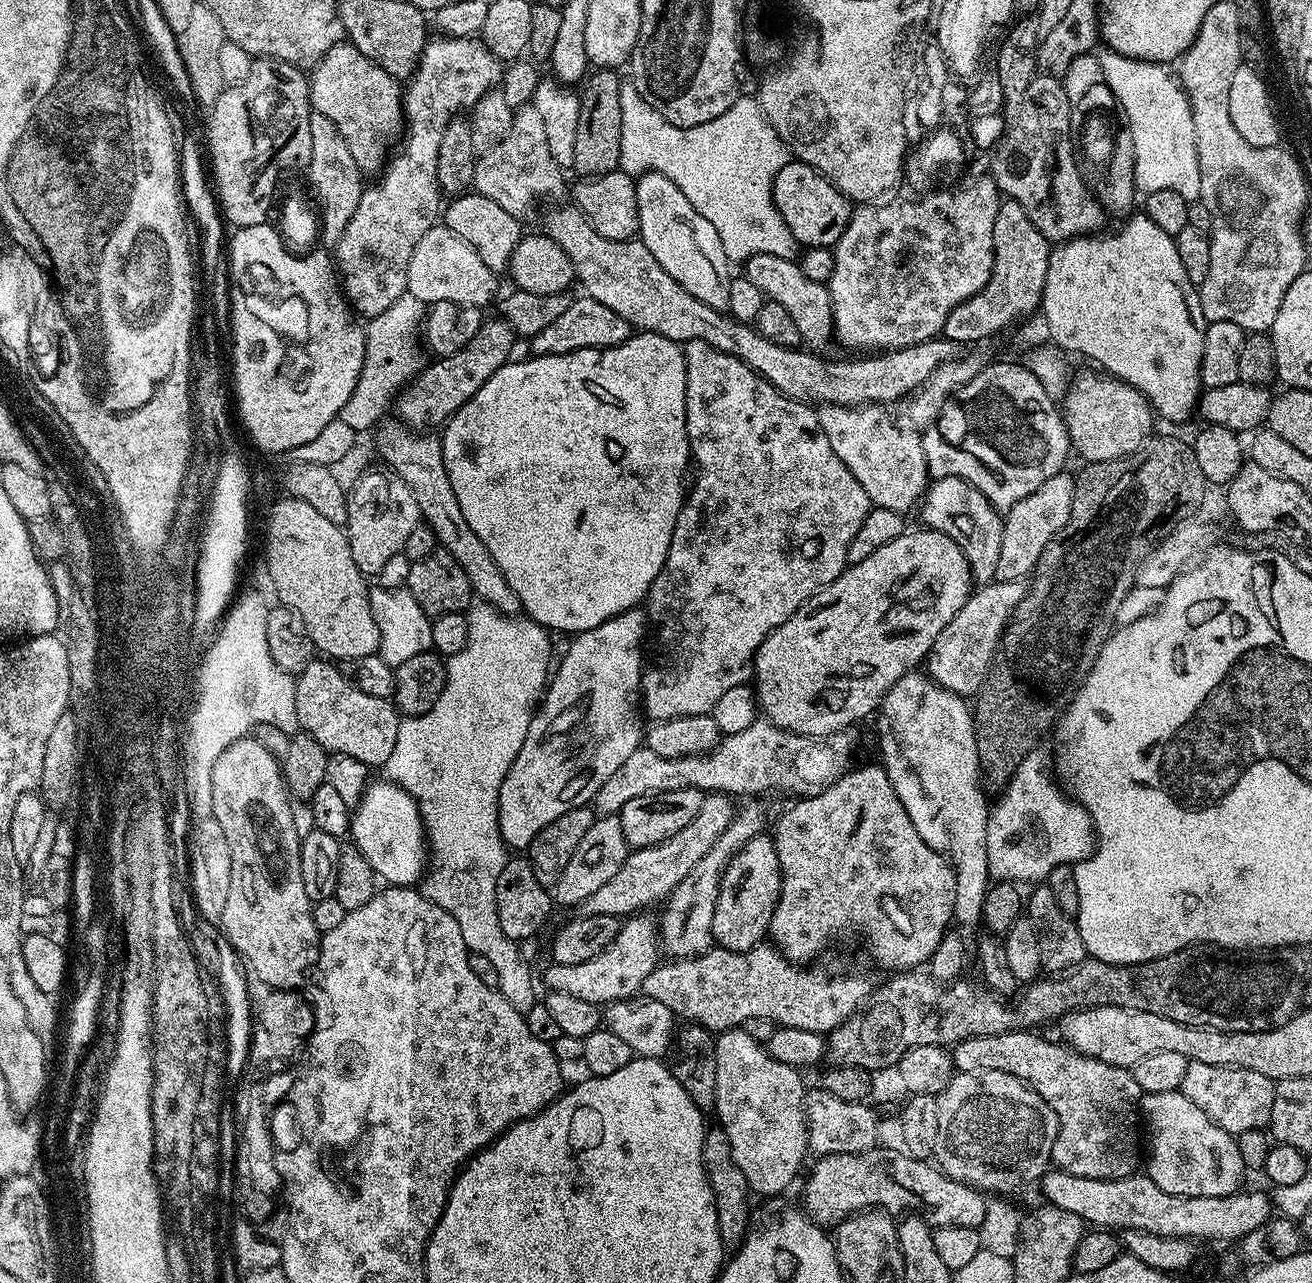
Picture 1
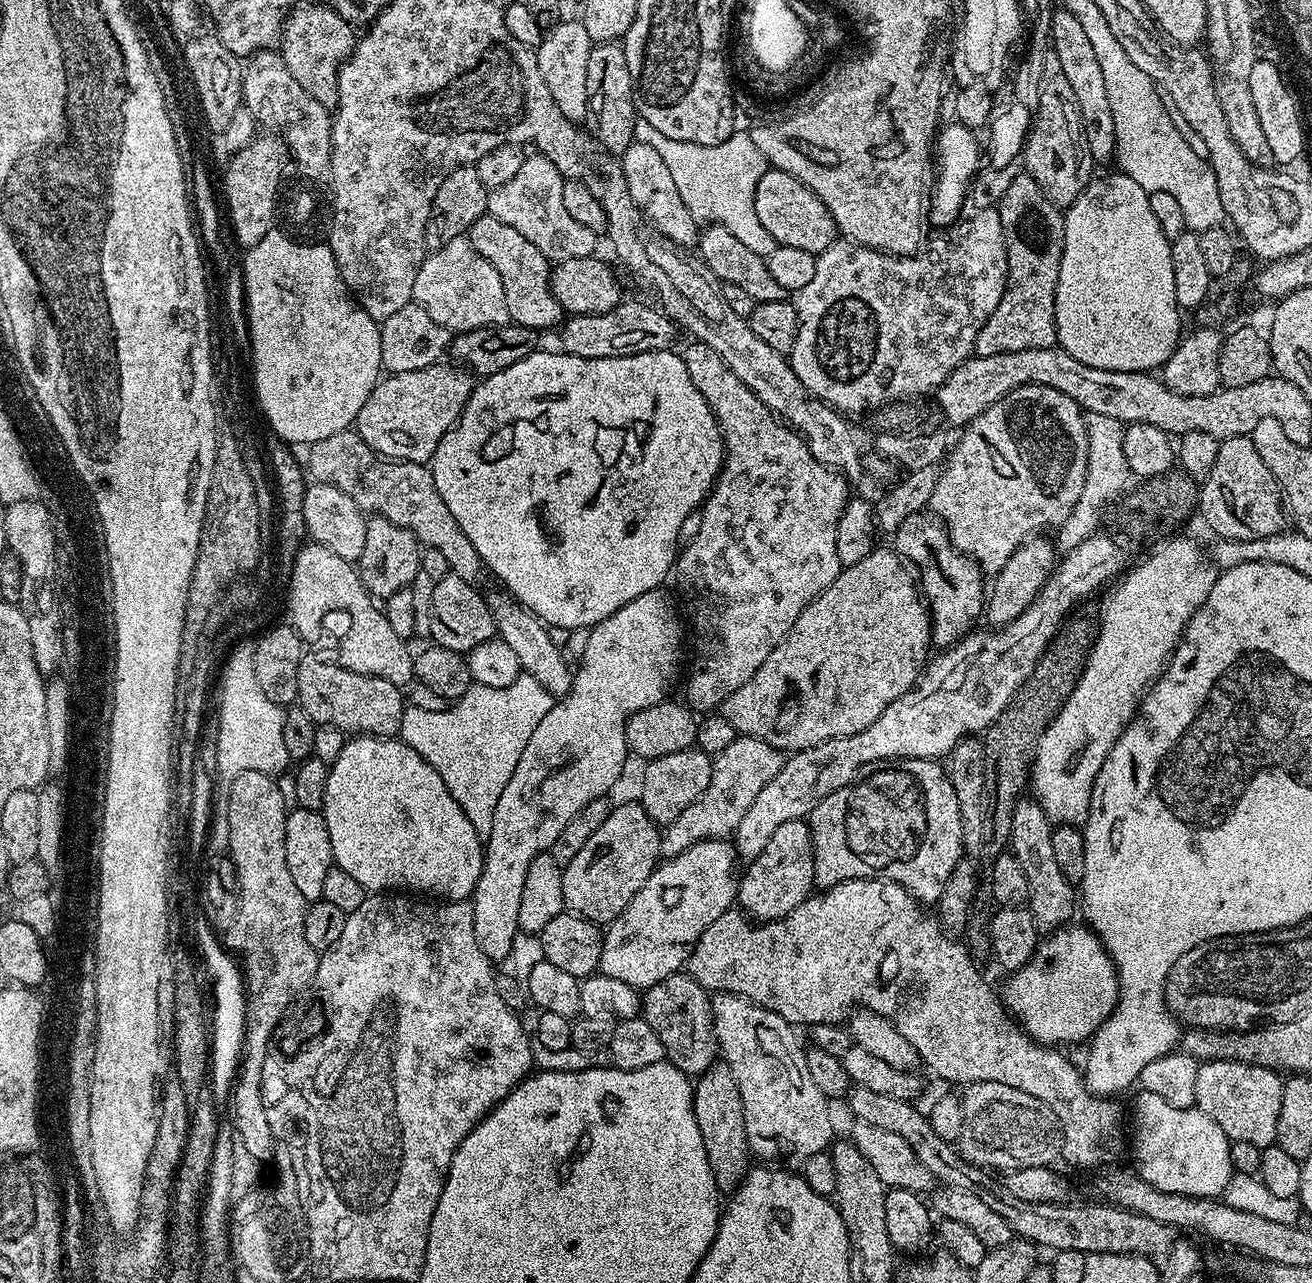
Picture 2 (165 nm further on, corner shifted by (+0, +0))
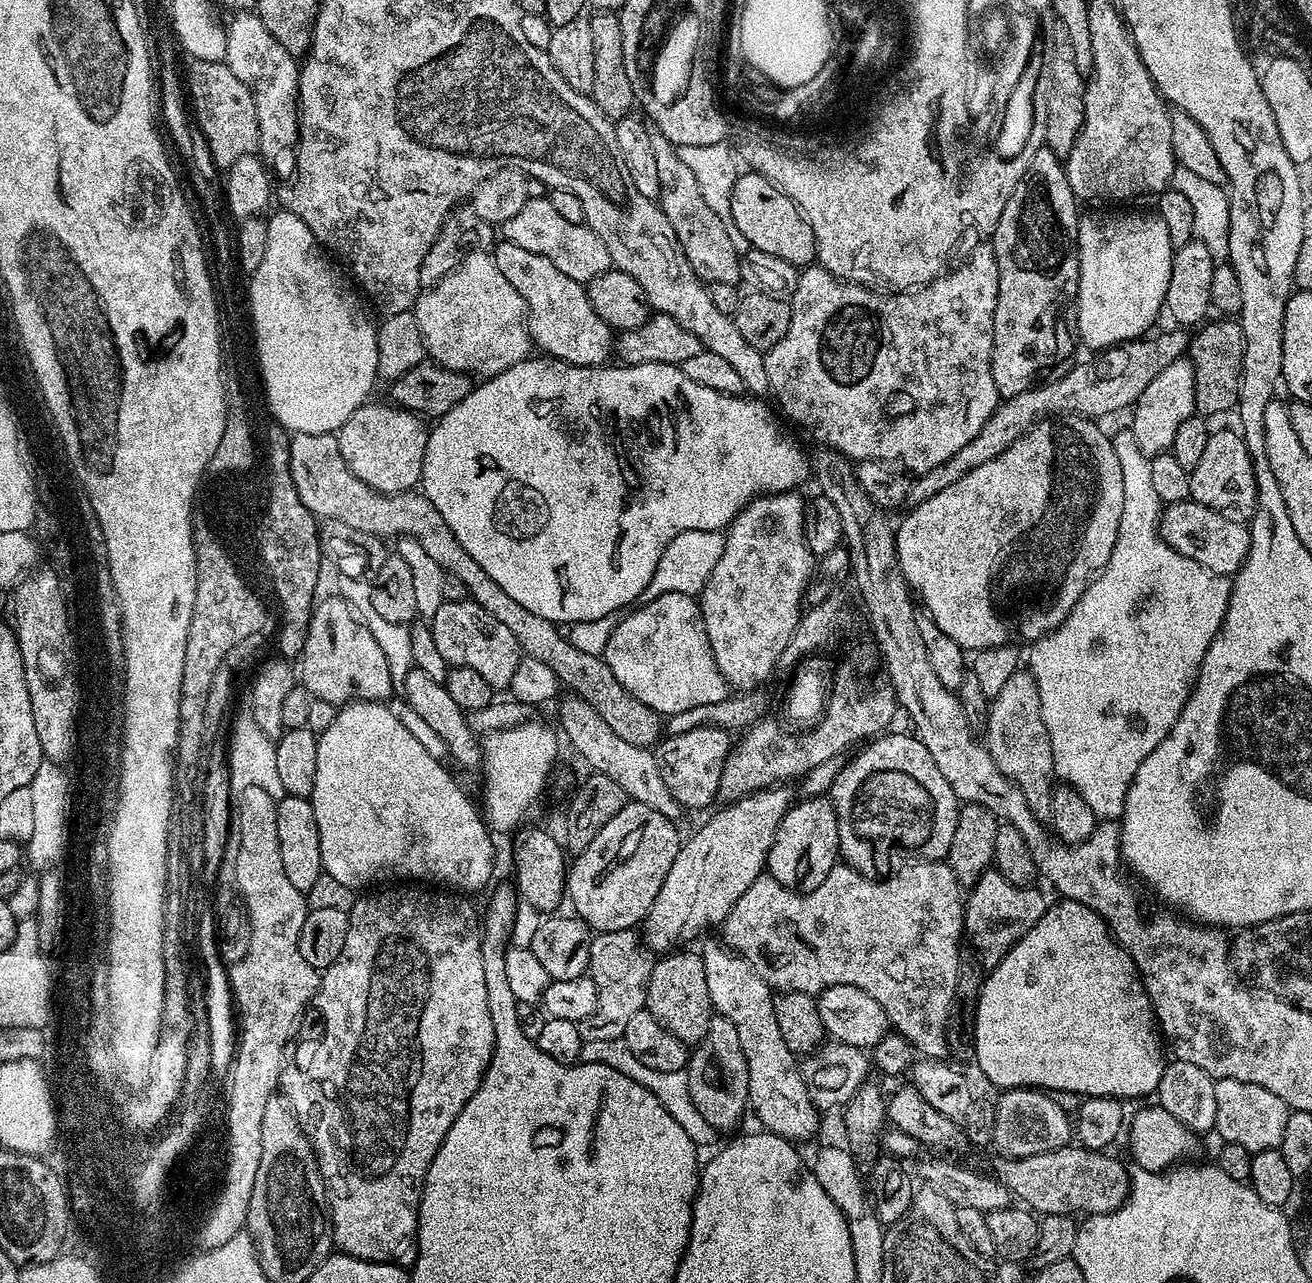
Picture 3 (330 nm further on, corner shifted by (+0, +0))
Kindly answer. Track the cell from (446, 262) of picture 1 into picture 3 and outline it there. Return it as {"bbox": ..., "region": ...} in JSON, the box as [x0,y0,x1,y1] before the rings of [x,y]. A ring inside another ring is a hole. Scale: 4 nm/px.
{"bbox":[414,251,534,378],"region":[[[487,251],[470,252],[453,272],[446,274],[442,282],[433,288],[421,291],[414,305],[418,330],[424,339],[425,353],[435,363],[455,372],[462,372],[472,378],[489,378],[529,359],[534,345],[528,334],[528,321],[522,294],[506,282],[502,270],[498,270],[495,259]]]}

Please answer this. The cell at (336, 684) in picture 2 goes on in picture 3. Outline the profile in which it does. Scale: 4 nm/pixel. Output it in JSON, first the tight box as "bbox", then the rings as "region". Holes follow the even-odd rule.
{"bbox":[298,594,394,706],"region":[[[339,594],[331,595],[325,600],[323,597],[312,610],[304,655],[298,660],[302,687],[313,698],[337,706],[358,700],[387,701],[393,695],[394,681],[382,646],[374,642],[374,634],[360,623],[352,607]]]}

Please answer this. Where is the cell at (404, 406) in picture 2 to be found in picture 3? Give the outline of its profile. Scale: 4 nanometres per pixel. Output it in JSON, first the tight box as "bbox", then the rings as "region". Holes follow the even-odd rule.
{"bbox":[340,402,429,494],"region":[[[366,402],[354,410],[340,427],[342,458],[355,476],[374,490],[389,494],[413,491],[420,483],[429,425],[415,412],[397,408],[391,402],[372,403]]]}

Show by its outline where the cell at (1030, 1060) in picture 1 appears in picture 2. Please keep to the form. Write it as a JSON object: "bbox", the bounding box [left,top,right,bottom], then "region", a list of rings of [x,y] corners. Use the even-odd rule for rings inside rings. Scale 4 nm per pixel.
{"bbox":[686,880,1126,1170],"region":[[[847,880],[827,889],[823,894],[809,895],[808,899],[803,900],[789,916],[784,916],[781,920],[753,922],[740,910],[729,910],[726,914],[722,914],[722,918],[714,918],[714,922],[710,922],[710,926],[706,926],[702,938],[698,938],[688,959],[686,972],[697,980],[707,993],[732,992],[736,996],[745,996],[746,999],[753,1000],[758,1006],[778,1014],[790,1026],[797,1026],[796,1024],[809,1026],[820,1023],[839,1025],[857,1005],[860,1008],[869,1008],[870,1011],[885,1016],[896,1027],[898,1034],[902,1034],[902,1038],[906,1038],[906,1042],[910,1042],[910,1046],[914,1046],[914,1050],[920,1056],[920,1064],[923,1067],[928,1067],[938,1079],[945,1080],[948,1084],[960,1084],[959,1086],[977,1084],[978,1082],[1002,1082],[1006,1086],[1014,1086],[1014,1090],[1022,1090],[1022,1094],[1034,1094],[1034,1098],[1046,1102],[1046,1106],[1050,1106],[1050,1110],[1054,1110],[1054,1114],[1060,1118],[1060,1129],[1064,1132],[1062,1156],[1065,1161],[1068,1159],[1070,1163],[1077,1164],[1080,1168],[1096,1168],[1095,1170],[1104,1170],[1109,1166],[1119,1165],[1121,1163],[1120,1156],[1123,1150],[1124,1153],[1126,1150],[1126,1128],[1124,1132],[1122,1112],[1115,1104],[1117,1101],[1094,1095],[1088,1089],[1081,1069],[1077,1065],[1075,1068],[1060,1053],[1063,1051],[1059,1047],[1038,1044],[1024,1031],[1023,1027],[1017,1026],[1013,1017],[1006,1011],[1001,997],[997,993],[995,996],[994,993],[988,992],[987,982],[980,977],[979,970],[972,965],[972,960],[968,957],[969,949],[963,943],[957,942],[949,936],[944,927],[940,925],[939,919],[933,913],[931,916],[928,912],[931,911],[926,910],[925,905],[911,896],[903,886],[895,884],[893,880]]]}

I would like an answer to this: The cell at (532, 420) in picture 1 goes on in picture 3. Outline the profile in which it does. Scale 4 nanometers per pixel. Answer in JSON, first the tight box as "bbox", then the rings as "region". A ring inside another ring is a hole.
{"bbox":[419,358,809,626],"region":[[[529,358],[523,360],[498,373],[496,376],[477,383],[472,392],[466,394],[466,398],[462,398],[462,402],[458,402],[458,406],[451,408],[445,416],[439,417],[431,425],[428,441],[426,442],[426,454],[422,462],[419,487],[422,489],[425,498],[430,502],[434,502],[434,510],[438,510],[438,514],[442,514],[442,518],[446,518],[446,526],[450,526],[450,530],[454,530],[454,538],[458,538],[458,542],[462,542],[462,547],[466,549],[466,554],[470,554],[470,558],[474,558],[474,562],[478,562],[478,566],[482,566],[482,570],[486,570],[486,574],[490,574],[490,578],[494,578],[494,582],[498,582],[498,586],[502,586],[502,590],[506,590],[506,594],[510,594],[510,598],[514,598],[514,602],[518,602],[521,606],[526,606],[526,610],[532,611],[533,614],[539,614],[542,618],[549,620],[551,624],[571,626],[578,622],[590,622],[594,618],[615,617],[617,615],[616,612],[621,611],[620,613],[623,613],[629,606],[637,603],[637,601],[635,602],[636,599],[639,601],[643,597],[646,586],[650,586],[650,578],[654,578],[654,570],[658,570],[658,558],[662,558],[662,550],[666,550],[666,546],[670,546],[670,542],[674,538],[678,538],[678,534],[682,534],[686,530],[719,532],[727,529],[732,519],[751,500],[755,500],[757,496],[773,492],[791,492],[799,489],[801,487],[799,484],[804,484],[807,480],[809,483],[809,457],[807,455],[804,457],[804,452],[796,445],[795,438],[780,425],[781,417],[775,411],[772,413],[760,401],[763,399],[748,398],[752,400],[743,400],[745,397],[740,394],[710,390],[710,386],[698,386],[698,382],[693,382],[691,378],[686,378],[686,374],[682,374],[682,370],[675,364],[624,364],[619,366],[620,368],[608,368],[609,366],[587,368],[586,366],[574,366],[573,364],[567,364],[561,360],[553,360],[551,358],[539,359]]]}

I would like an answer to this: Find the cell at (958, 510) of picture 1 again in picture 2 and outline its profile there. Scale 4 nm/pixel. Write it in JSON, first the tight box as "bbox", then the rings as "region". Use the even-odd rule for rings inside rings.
{"bbox":[894,511,986,650],"region":[[[923,511],[910,514],[908,518],[894,533],[894,551],[897,556],[903,558],[909,565],[918,569],[918,576],[921,581],[924,580],[928,585],[923,585],[922,596],[926,601],[929,613],[932,617],[932,643],[937,649],[943,650],[951,648],[964,639],[969,632],[977,627],[976,619],[983,617],[986,612],[986,576],[980,571],[979,564],[974,560],[968,559],[963,552],[952,544],[952,539],[948,537],[948,529],[931,514],[925,514]]]}

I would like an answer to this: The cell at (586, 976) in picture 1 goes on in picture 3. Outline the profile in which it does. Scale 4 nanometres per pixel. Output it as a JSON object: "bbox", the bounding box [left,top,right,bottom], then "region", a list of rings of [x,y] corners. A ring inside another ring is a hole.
{"bbox":[642,786,794,954],"region":[[[788,786],[764,788],[738,801],[725,803],[721,812],[713,811],[713,816],[689,840],[687,837],[681,843],[678,858],[674,858],[674,866],[670,866],[670,874],[666,874],[666,882],[662,882],[662,890],[658,892],[658,898],[654,900],[654,906],[650,906],[642,925],[643,943],[653,953],[667,954],[681,946],[691,945],[688,943],[699,932],[706,931],[708,923],[723,925],[730,910],[734,910],[734,902],[738,902],[738,898],[742,898],[742,894],[746,894],[748,887],[765,871],[774,834],[785,812],[794,803],[790,789]]]}

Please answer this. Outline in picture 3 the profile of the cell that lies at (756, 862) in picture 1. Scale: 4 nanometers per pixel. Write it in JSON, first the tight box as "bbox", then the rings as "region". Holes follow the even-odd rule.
{"bbox":[767,795,840,892],"region":[[[827,795],[810,796],[793,803],[785,812],[774,842],[770,846],[767,875],[772,876],[782,886],[794,892],[813,892],[826,882],[830,870],[835,868],[840,856],[840,839],[838,838],[838,818],[836,808]]]}

